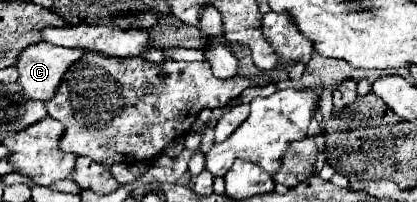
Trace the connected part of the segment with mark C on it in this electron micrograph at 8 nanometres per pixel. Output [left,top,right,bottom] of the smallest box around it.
[17,43,83,101]

